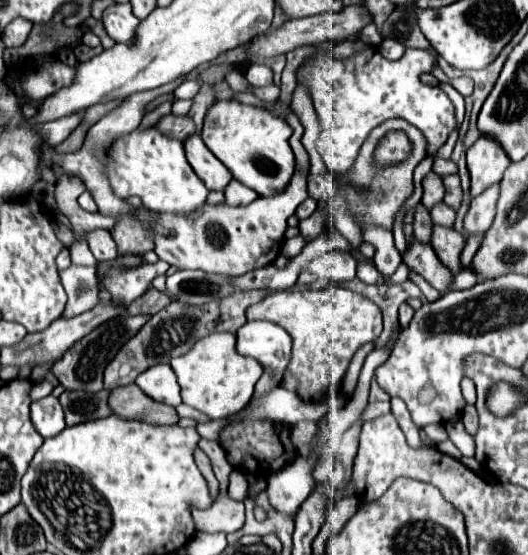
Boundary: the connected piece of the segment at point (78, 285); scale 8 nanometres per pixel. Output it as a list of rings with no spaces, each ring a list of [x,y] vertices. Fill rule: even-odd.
[[[71,265],[69,269],[61,271],[61,283],[67,291],[67,305],[63,311],[63,317],[77,317],[85,311],[91,311],[101,299],[101,279],[97,275],[95,267],[79,267]]]

